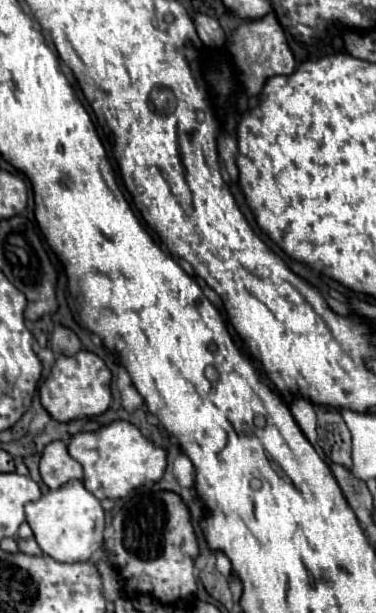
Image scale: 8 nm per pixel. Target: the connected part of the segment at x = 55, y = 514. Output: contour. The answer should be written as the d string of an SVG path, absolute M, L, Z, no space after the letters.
M80 480L64 484L60 490L50 490L36 502L28 502L26 520L44 554L58 562L88 562L98 556L104 540L104 510Z

